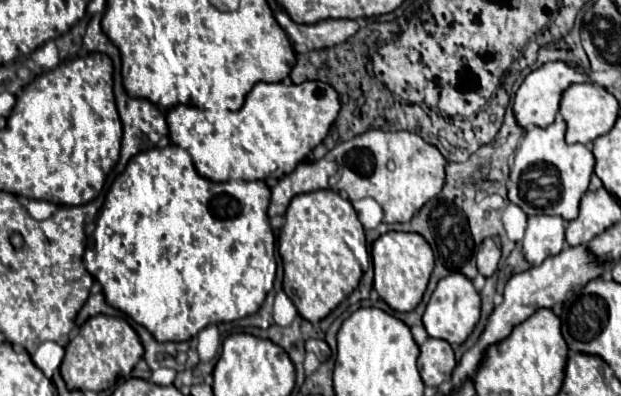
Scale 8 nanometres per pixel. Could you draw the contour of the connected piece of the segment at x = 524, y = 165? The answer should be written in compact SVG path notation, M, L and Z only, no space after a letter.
M561 115L547 127L529 127L515 153L515 163L509 173L509 199L527 215L561 215L571 221L579 215L579 201L589 187L595 169L595 157L587 145L569 145L565 141L567 123Z

